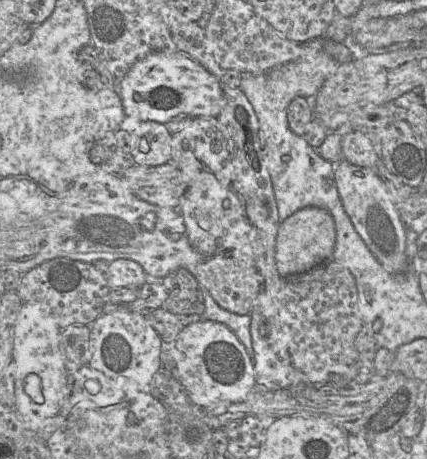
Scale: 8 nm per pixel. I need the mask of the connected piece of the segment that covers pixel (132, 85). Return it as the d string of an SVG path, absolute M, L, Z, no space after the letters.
M158 51L136 61L120 83L119 96L127 117L162 124L177 115L217 118L223 105L220 81L181 51Z

